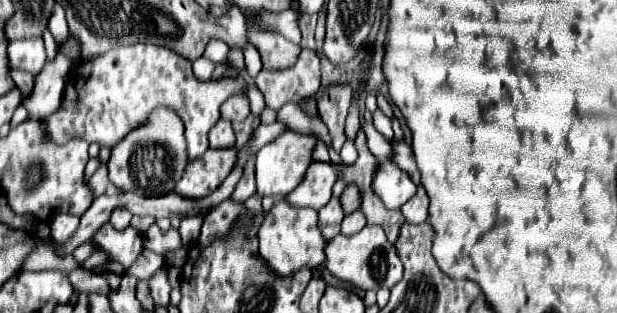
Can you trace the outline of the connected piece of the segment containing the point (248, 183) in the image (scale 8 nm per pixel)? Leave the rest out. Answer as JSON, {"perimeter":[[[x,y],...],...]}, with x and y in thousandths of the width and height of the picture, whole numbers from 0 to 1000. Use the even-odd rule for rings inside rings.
{"perimeter":[[[402,508],[402,521],[395,527],[395,559],[392,572],[386,578],[379,617],[376,617],[376,636],[392,649],[399,642],[402,629],[408,629],[415,617],[415,585],[412,585],[412,546],[408,546],[408,508]]]}

